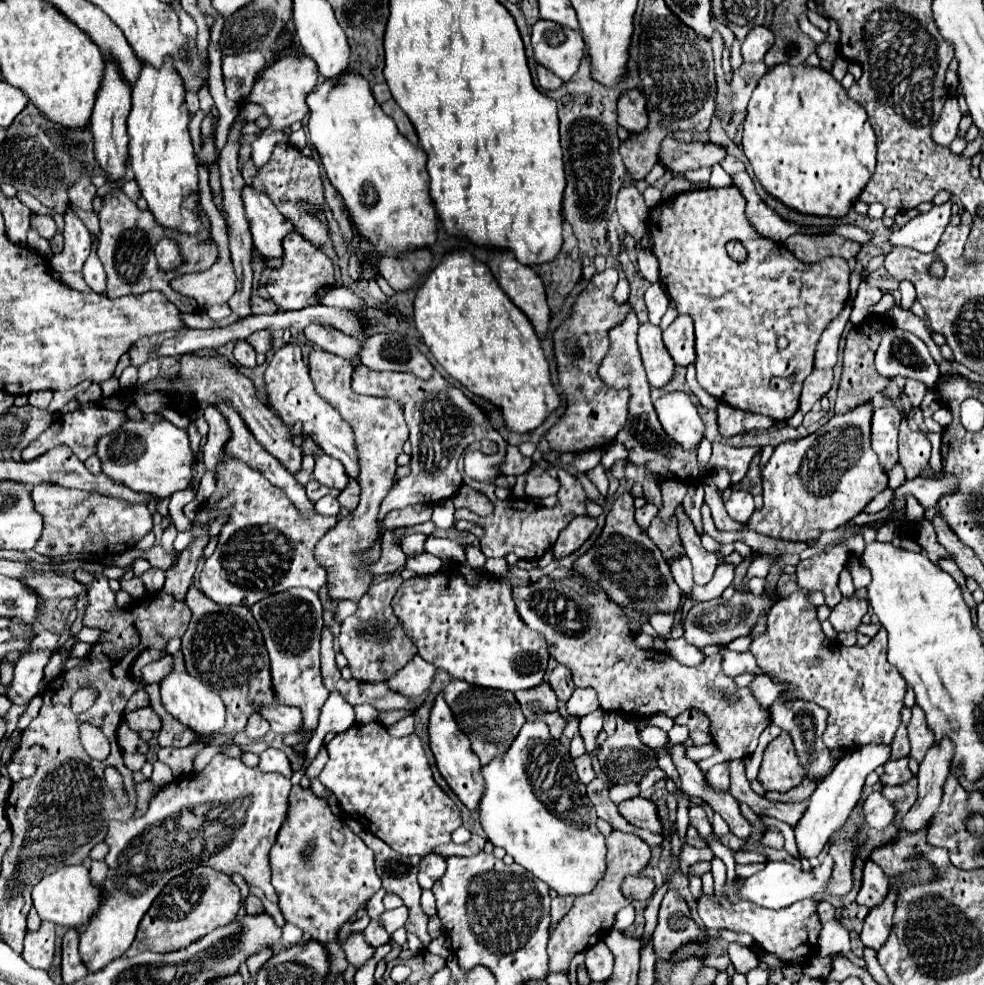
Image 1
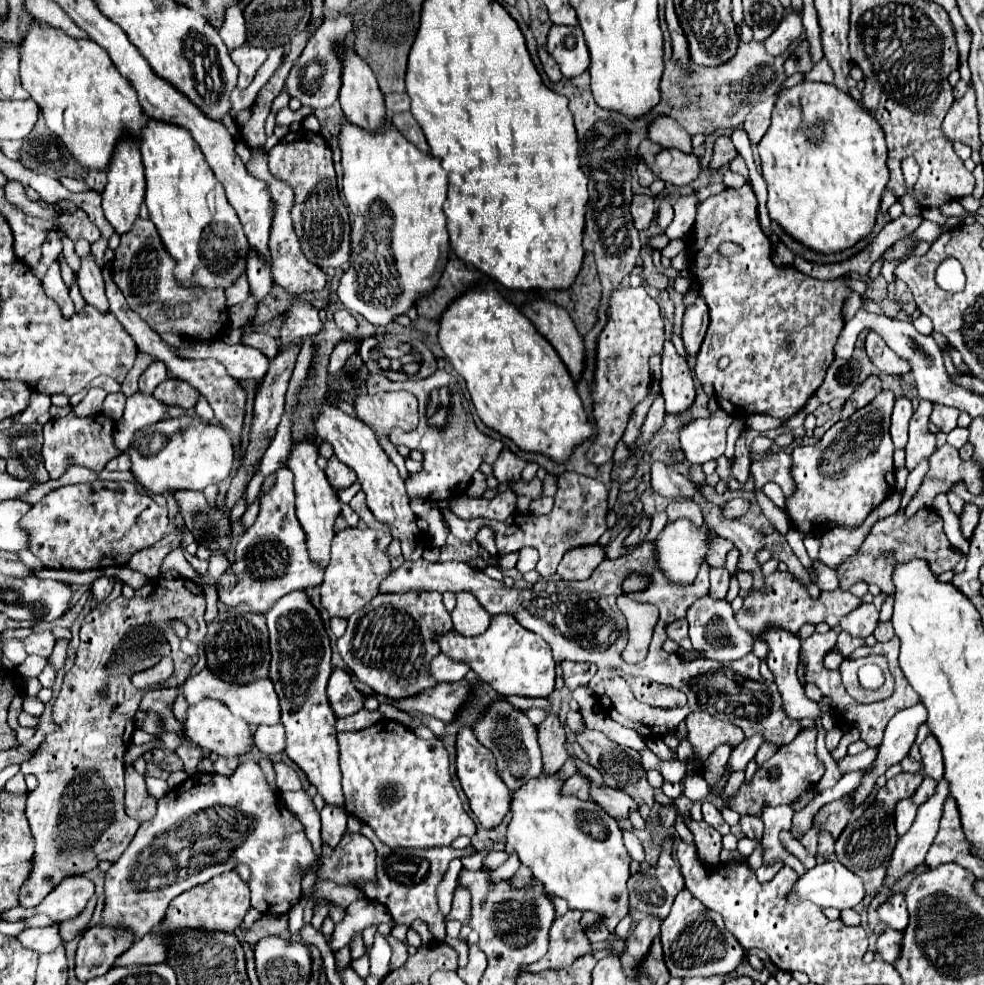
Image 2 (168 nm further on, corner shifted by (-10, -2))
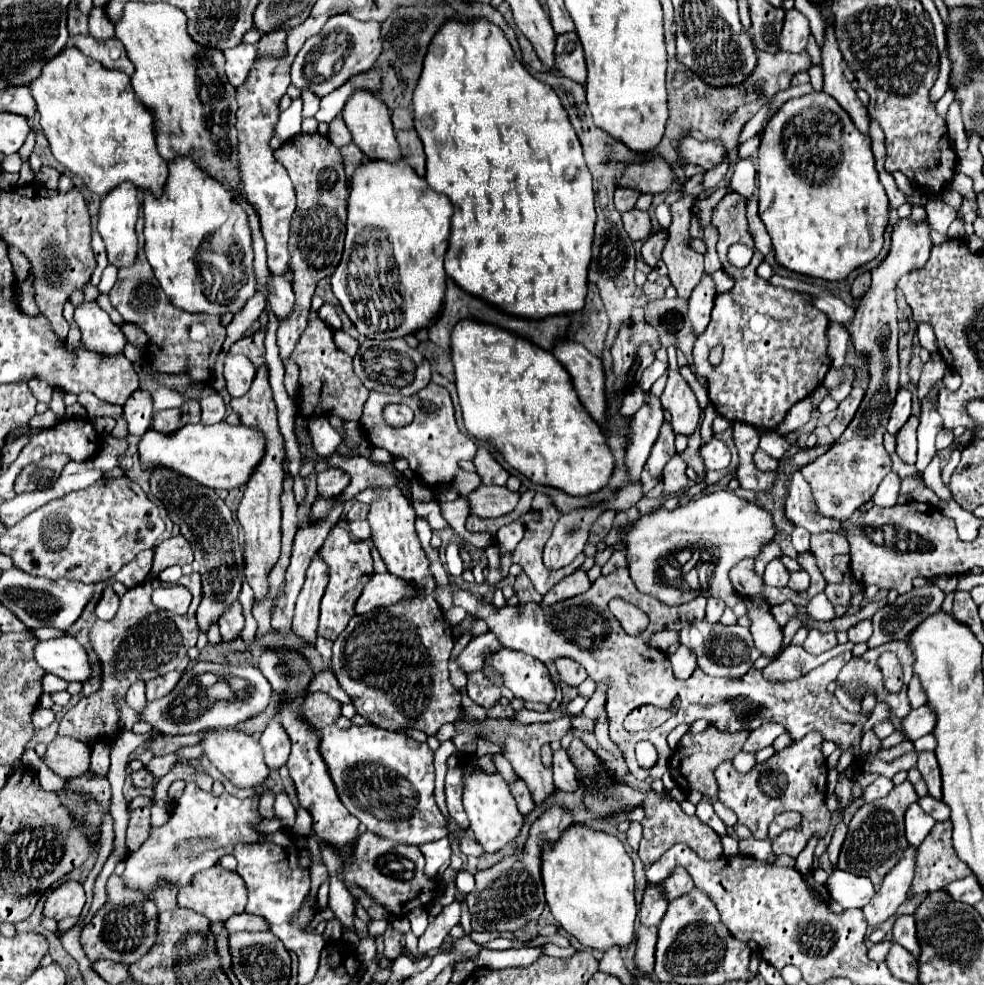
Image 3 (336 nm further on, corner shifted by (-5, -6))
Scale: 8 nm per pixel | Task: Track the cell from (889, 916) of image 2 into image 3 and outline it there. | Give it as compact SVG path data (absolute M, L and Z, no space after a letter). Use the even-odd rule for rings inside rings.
M899 915L893 925L893 941L903 945L909 953L917 955L917 937L915 937L915 923L911 915Z

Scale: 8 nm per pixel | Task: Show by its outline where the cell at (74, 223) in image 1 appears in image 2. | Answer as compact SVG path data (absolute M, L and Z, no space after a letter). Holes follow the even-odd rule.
M92 255L88 259L82 259L82 267L78 273L78 287L80 287L80 293L88 305L98 307L104 313L108 311L108 299L104 293L106 285L104 285L102 273L100 273L98 265L94 263Z

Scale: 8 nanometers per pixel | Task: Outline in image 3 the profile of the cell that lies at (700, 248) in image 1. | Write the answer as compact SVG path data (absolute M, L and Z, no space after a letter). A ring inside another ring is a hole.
M729 191L713 209L711 223L719 231L717 253L719 253L723 271L735 281L735 285L731 291L715 295L711 321L709 321L707 329L695 341L693 361L695 361L695 373L701 377L707 377L707 381L709 381L707 393L709 393L709 399L719 415L723 415L731 423L741 421L741 423L749 423L757 429L773 429L777 423L783 421L787 411L797 401L809 397L813 393L813 389L817 389L823 383L827 371L831 369L831 359L827 355L829 319L823 311L819 311L815 307L815 303L809 295L799 293L799 291L789 291L785 287L775 287L775 285L771 285L771 281L757 275L757 267L761 265L763 255L759 251L755 251L755 247L753 247L753 237L747 229L745 209L747 209L747 199L735 191ZM733 243L743 243L755 251L751 263L743 269L733 267L727 261L727 249ZM719 343L723 345L723 359L719 365L711 365L709 353Z

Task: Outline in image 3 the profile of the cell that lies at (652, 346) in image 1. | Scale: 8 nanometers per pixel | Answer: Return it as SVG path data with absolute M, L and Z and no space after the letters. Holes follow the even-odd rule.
M667 347L669 367L667 367L667 385L661 395L661 405L671 411L671 427L675 433L691 435L699 421L699 403L689 383L679 375L675 361L675 347Z

